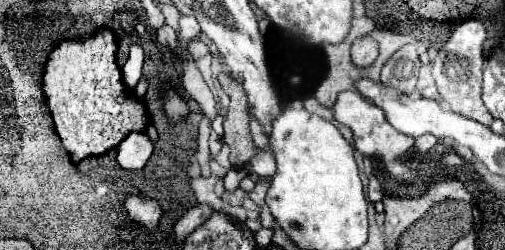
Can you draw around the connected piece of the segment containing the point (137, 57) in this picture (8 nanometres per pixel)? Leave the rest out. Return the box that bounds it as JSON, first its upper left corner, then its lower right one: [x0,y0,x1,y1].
[122,45,144,89]

